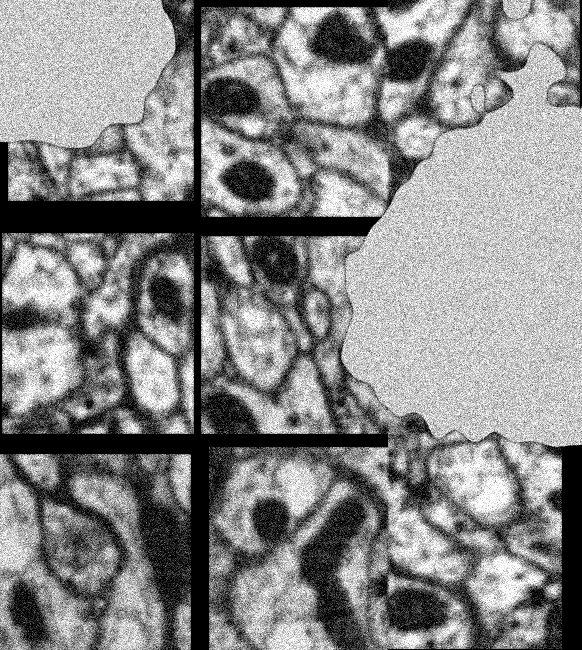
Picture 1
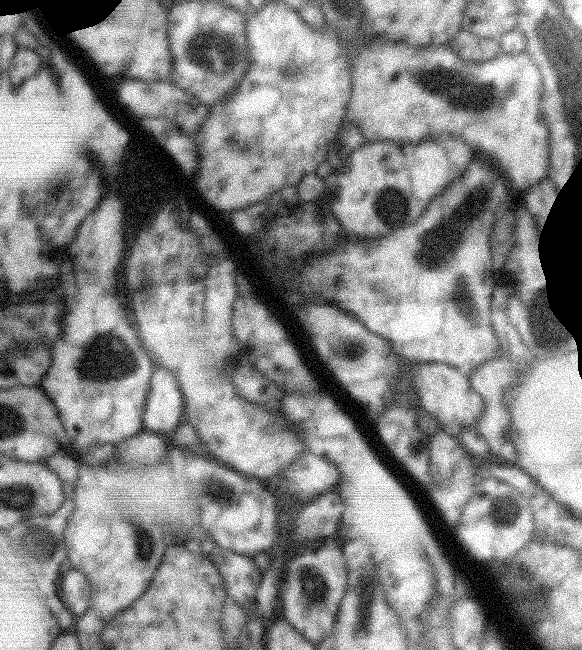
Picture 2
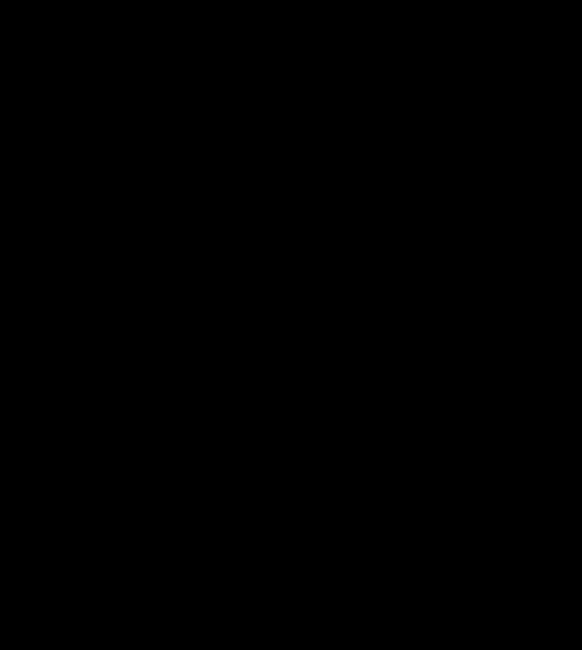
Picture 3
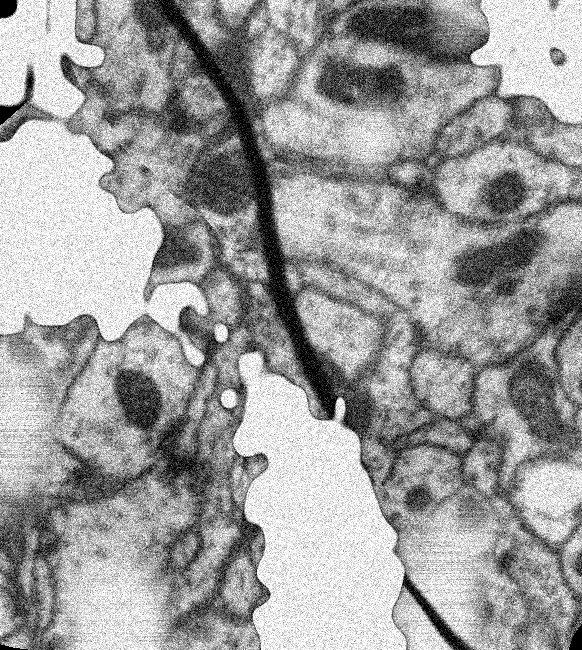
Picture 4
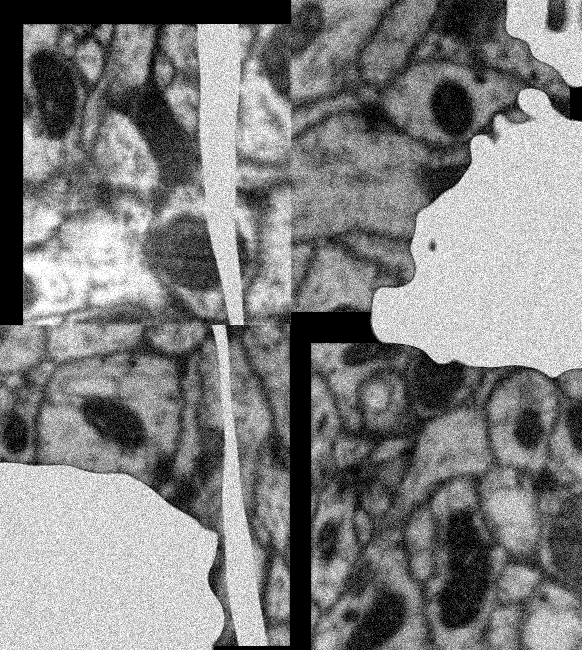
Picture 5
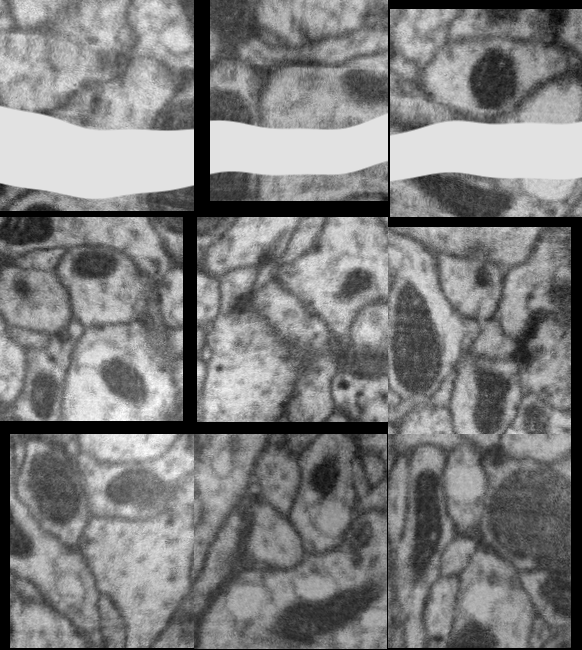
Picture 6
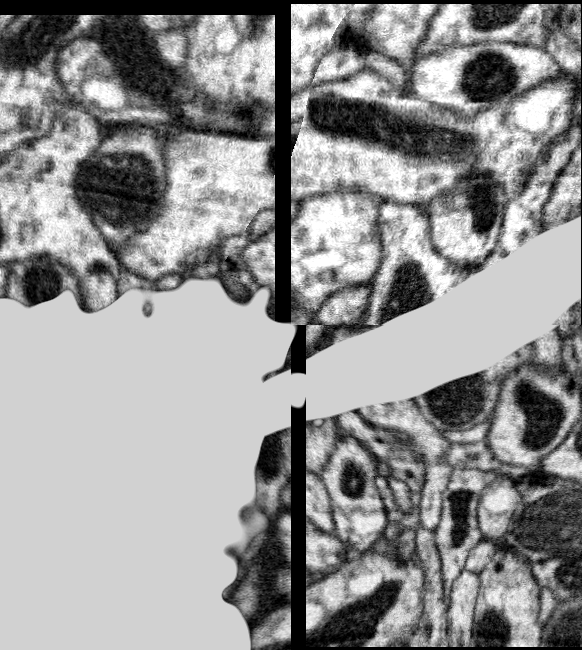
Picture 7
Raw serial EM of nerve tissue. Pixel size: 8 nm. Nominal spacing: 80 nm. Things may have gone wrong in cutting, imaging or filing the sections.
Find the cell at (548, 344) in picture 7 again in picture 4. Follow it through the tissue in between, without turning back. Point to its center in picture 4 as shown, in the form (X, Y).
(443, 433)

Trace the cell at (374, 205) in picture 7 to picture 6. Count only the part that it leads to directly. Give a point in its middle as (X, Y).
(355, 264)

